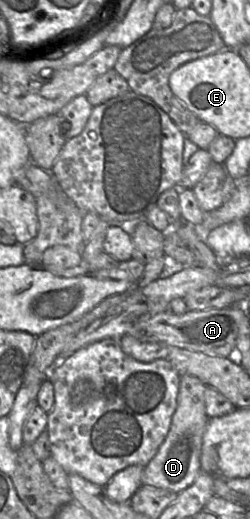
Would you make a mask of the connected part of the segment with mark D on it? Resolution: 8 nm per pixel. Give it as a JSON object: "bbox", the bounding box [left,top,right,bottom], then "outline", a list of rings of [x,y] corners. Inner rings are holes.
{"bbox":[141,375,209,494],"outline":[[[191,375],[180,376],[176,410],[172,416],[169,432],[155,456],[144,467],[141,483],[175,494],[189,487],[201,470],[200,456],[203,435],[209,417],[206,414],[204,393],[207,388],[199,378]]]}

